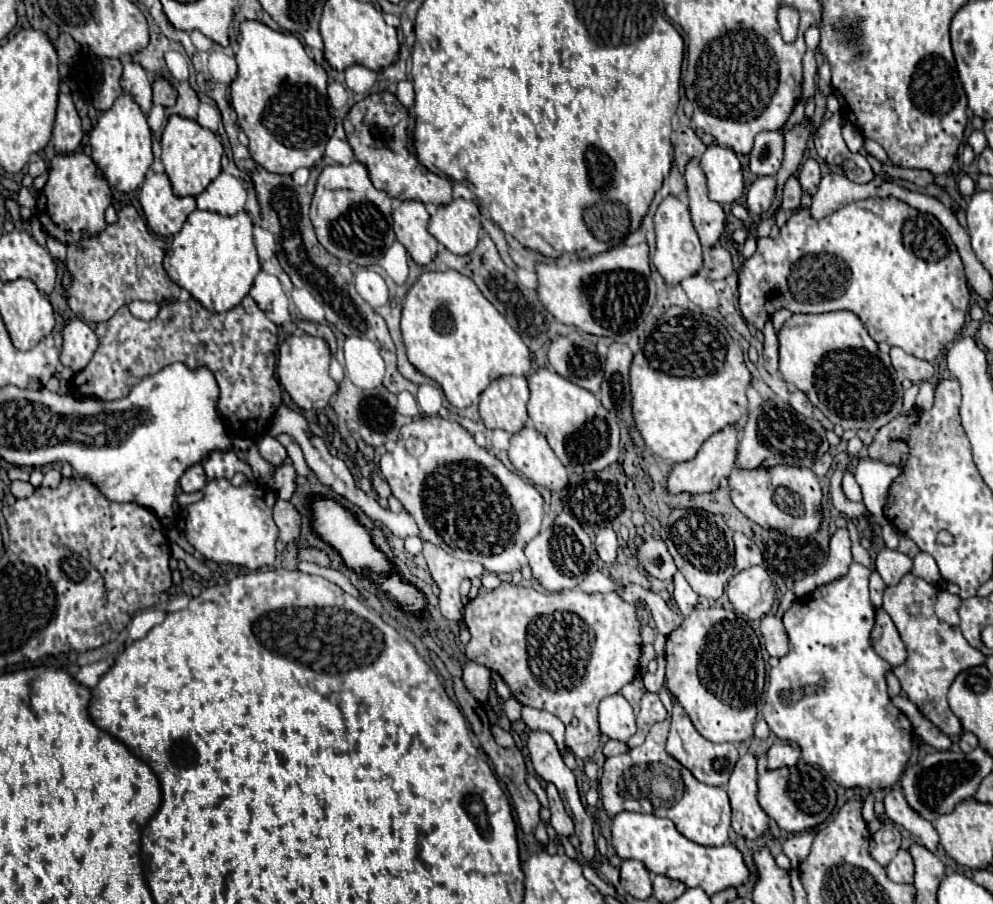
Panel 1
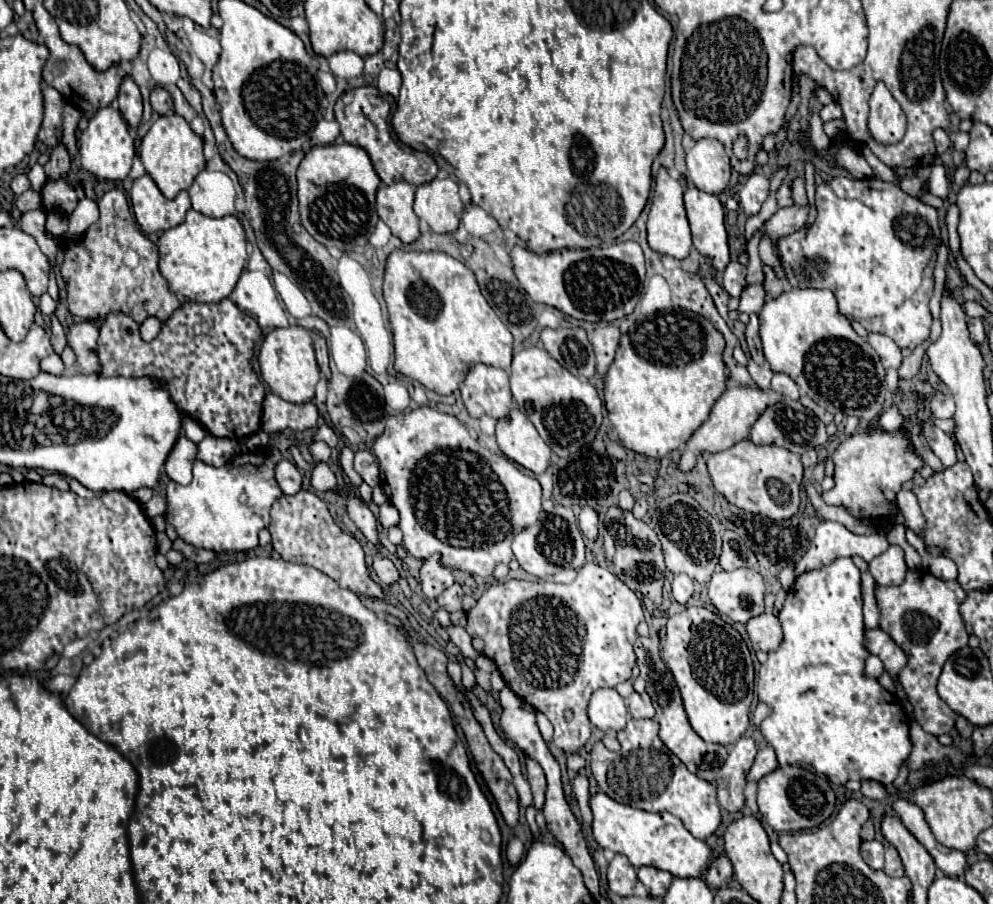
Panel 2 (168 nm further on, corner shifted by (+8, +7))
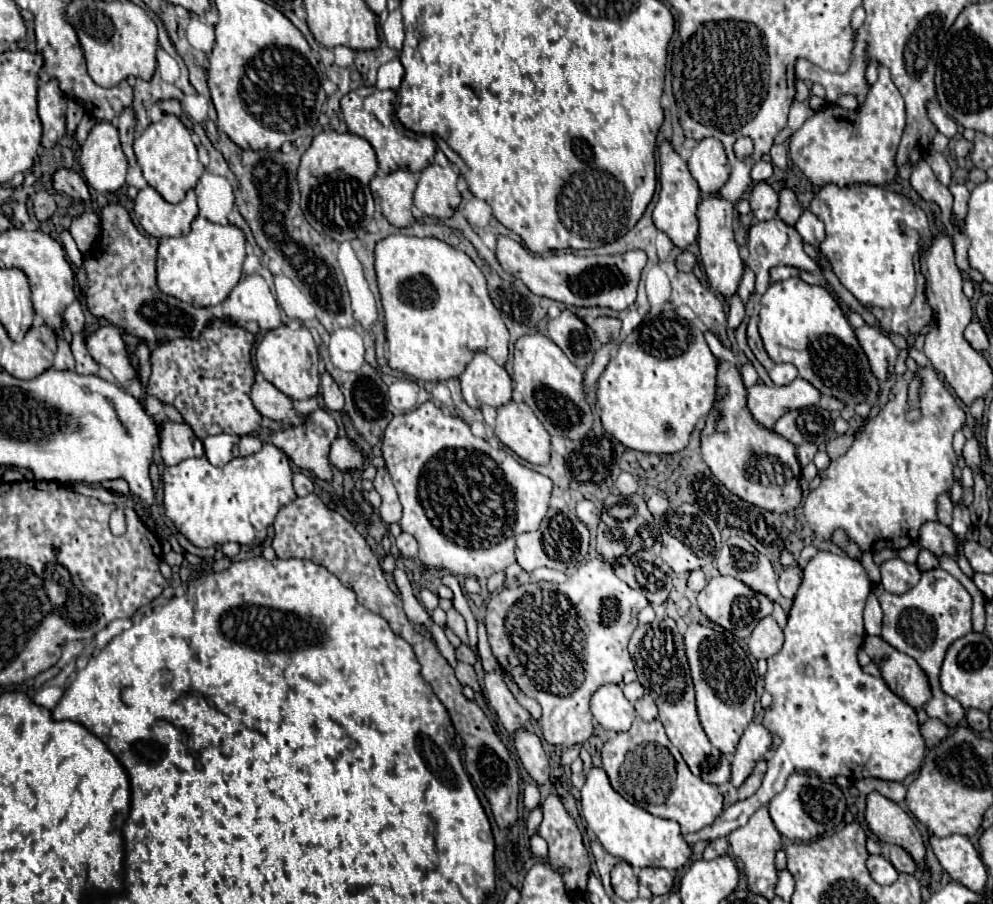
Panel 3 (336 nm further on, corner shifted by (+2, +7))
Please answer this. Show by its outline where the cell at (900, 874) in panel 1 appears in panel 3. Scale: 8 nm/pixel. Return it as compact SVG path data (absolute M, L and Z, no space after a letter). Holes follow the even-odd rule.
M891 846L889 848L889 860L893 862L897 872L907 872L907 874L917 872L917 864L913 862L913 858L901 846Z

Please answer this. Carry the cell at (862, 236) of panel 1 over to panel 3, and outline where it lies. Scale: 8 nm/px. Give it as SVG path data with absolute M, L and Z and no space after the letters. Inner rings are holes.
M869 184L859 188L867 194L837 222L831 218L829 206L821 202L819 196L811 200L809 208L823 220L827 232L819 250L829 260L831 270L837 274L841 284L879 318L883 330L889 334L901 334L903 338L920 334L933 315L926 301L926 279L919 269L918 255L915 256L933 238L929 218L921 206L913 204L903 194Z

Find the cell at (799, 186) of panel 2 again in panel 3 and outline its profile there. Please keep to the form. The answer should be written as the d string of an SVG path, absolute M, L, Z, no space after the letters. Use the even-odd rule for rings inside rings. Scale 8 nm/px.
M809 208L803 210L803 214L801 214L801 218L797 220L795 228L797 228L797 232L801 234L803 240L807 240L807 242L811 242L811 244L815 244L815 246L819 246L819 242L825 238L823 222L821 222Z

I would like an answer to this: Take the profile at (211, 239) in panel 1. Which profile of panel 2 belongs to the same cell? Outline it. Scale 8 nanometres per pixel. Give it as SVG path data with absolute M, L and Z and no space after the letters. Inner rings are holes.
M189 210L185 222L165 230L157 242L159 272L167 280L171 292L181 294L191 302L219 302L235 288L235 280L239 280L245 268L245 246L245 230L235 216L209 218Z

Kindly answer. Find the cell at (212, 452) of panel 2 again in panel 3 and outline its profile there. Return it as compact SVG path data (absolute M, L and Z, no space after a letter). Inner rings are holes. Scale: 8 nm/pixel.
M231 434L207 436L203 440L205 456L213 466L225 466L229 460L233 460L239 454L237 444L239 444L239 436L231 436Z

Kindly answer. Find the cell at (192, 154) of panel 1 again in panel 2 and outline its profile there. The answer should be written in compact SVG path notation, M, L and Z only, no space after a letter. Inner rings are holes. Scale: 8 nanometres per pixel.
M177 114L159 116L157 122L149 128L149 132L141 138L137 152L145 166L145 172L157 184L161 194L169 200L175 198L181 190L187 190L193 184L195 176L205 168L201 138L197 138L191 126Z

